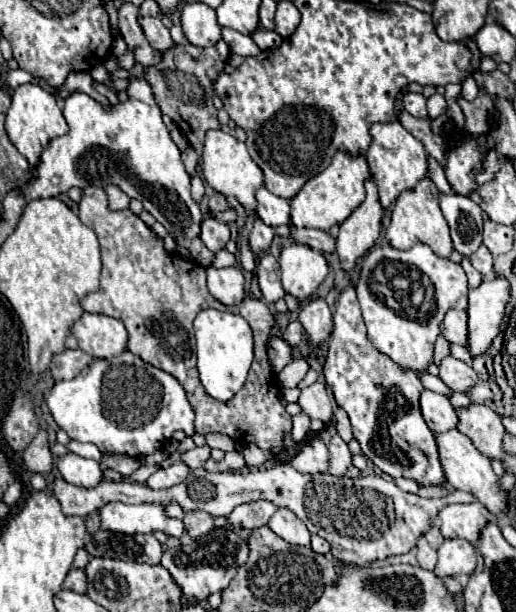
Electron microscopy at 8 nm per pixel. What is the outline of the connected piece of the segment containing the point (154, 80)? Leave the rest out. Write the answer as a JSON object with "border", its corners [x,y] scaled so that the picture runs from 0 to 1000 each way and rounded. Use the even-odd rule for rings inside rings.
{"border":[[[432,65],[421,75],[405,75],[405,78],[390,78],[374,72],[339,75],[316,92],[308,105],[285,111],[281,121],[281,127],[297,141],[308,176],[343,203],[343,209],[362,225],[362,232],[370,235],[370,242],[382,248],[386,258],[393,248],[397,216],[409,209],[424,209],[421,176],[413,173],[413,134],[424,127],[424,121],[432,121],[440,98],[444,98],[444,75]],[[424,75],[428,75],[428,88],[424,88]]]}

